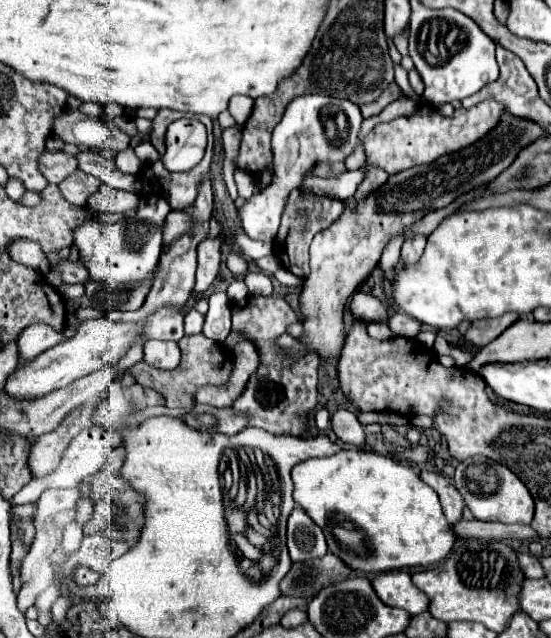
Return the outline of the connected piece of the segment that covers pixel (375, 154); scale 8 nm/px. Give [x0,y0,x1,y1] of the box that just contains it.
[364,101,504,173]

